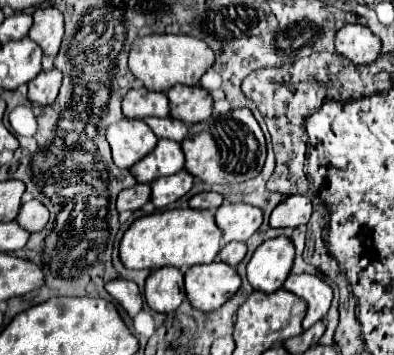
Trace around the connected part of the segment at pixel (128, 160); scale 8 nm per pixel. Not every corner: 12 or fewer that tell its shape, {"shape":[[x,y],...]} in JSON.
{"shape":[[141,119],[107,127],[119,169],[155,149],[157,137]]}

